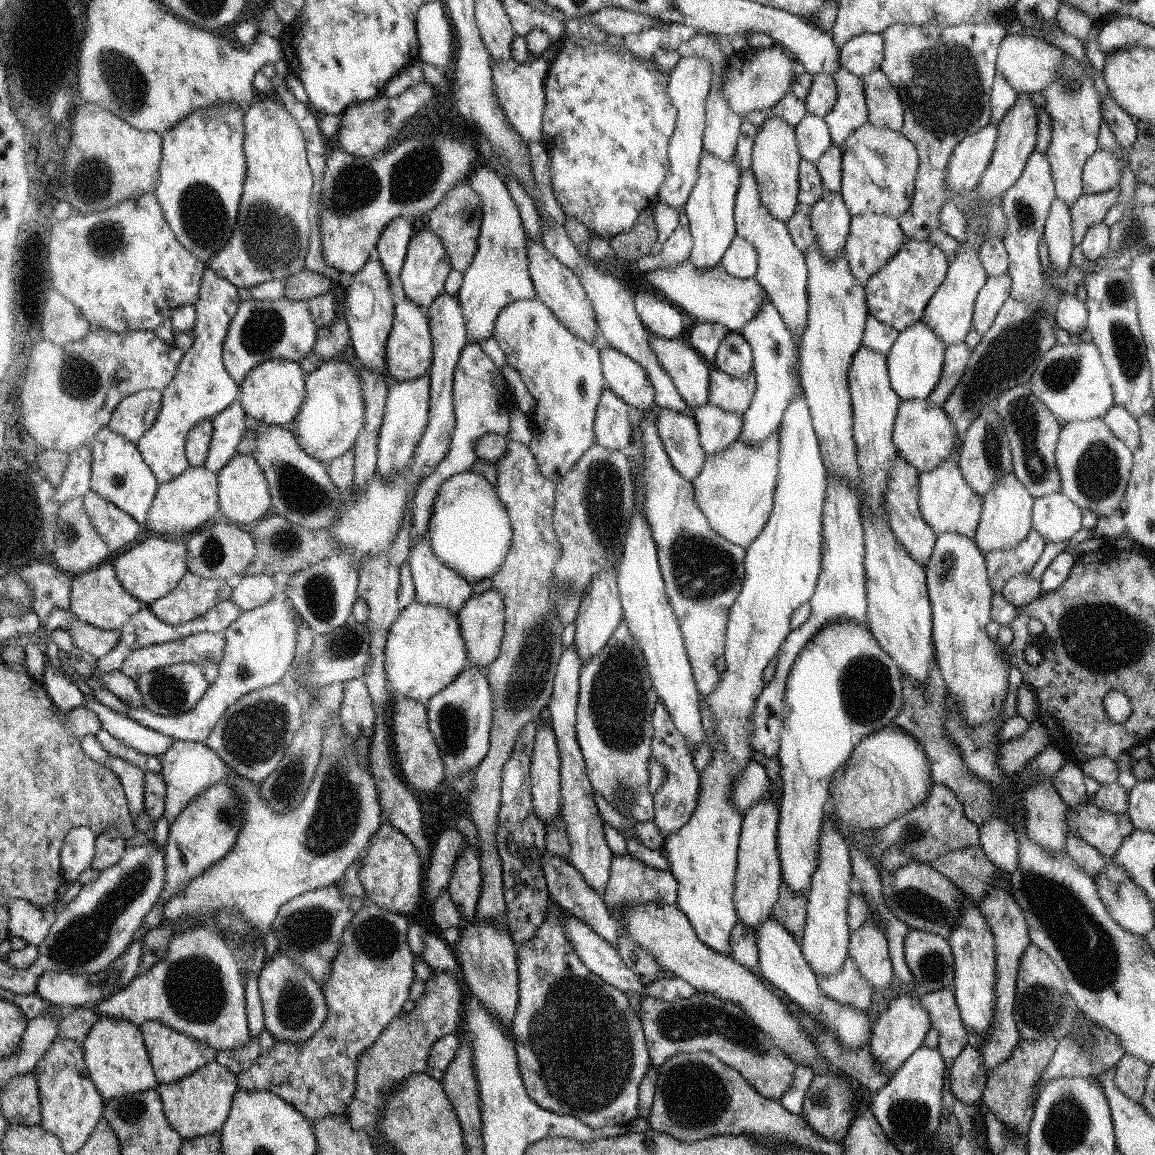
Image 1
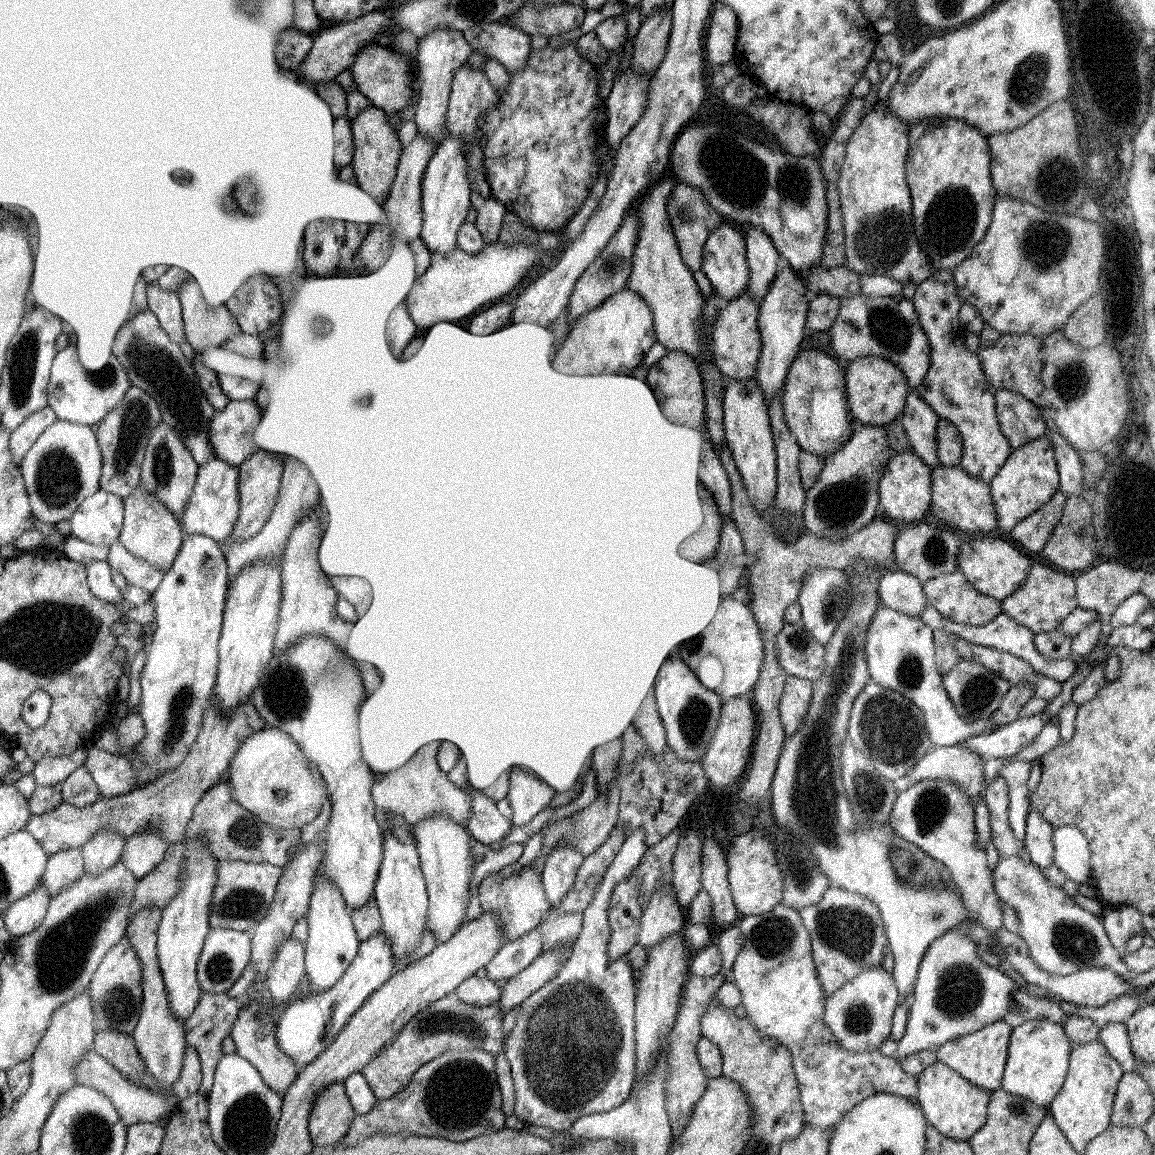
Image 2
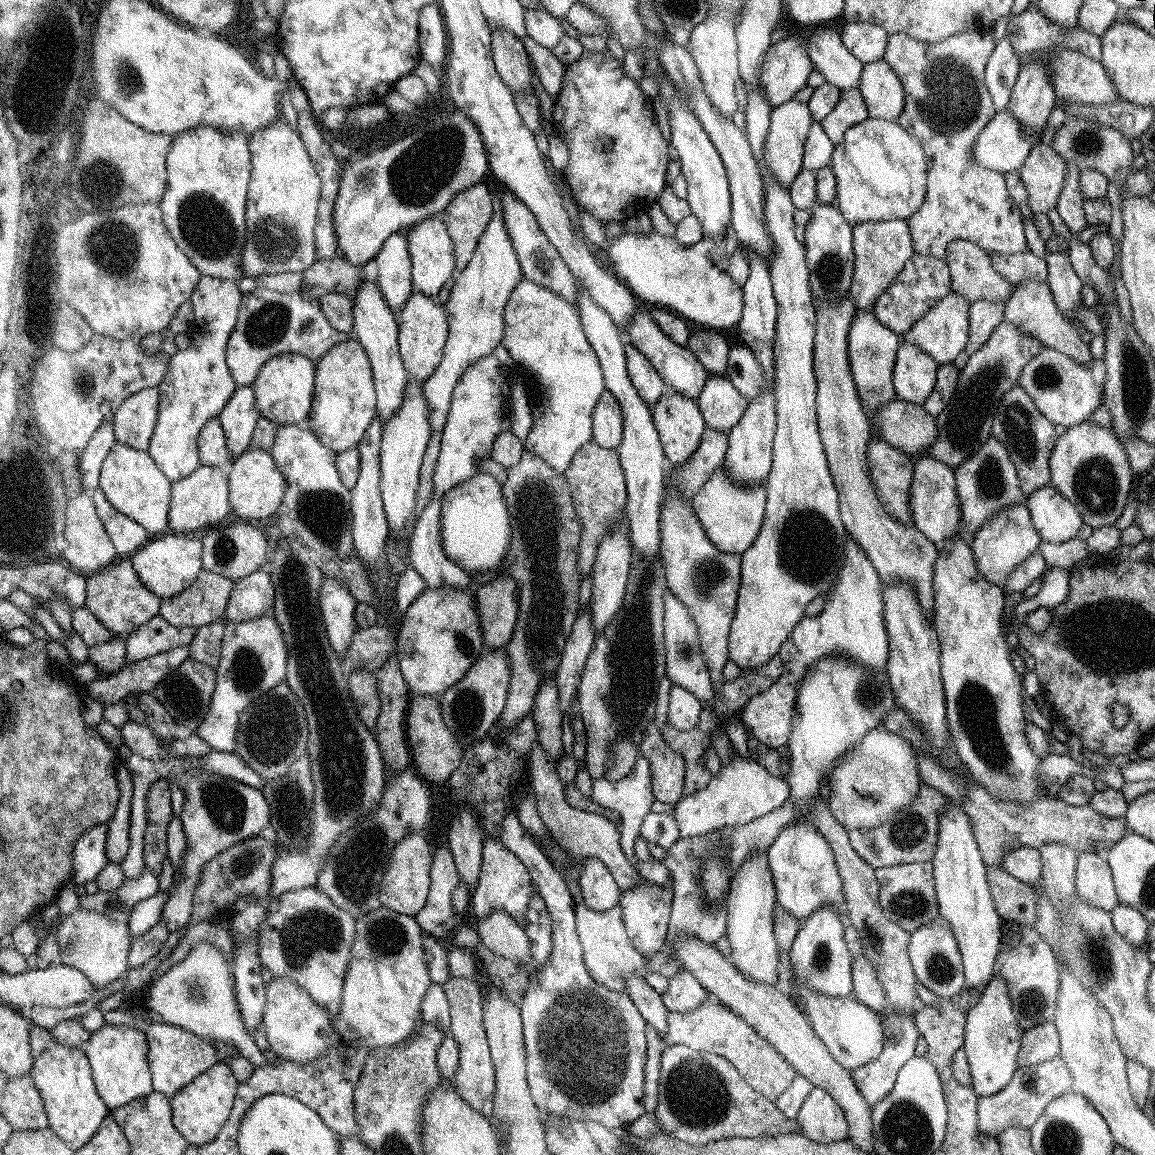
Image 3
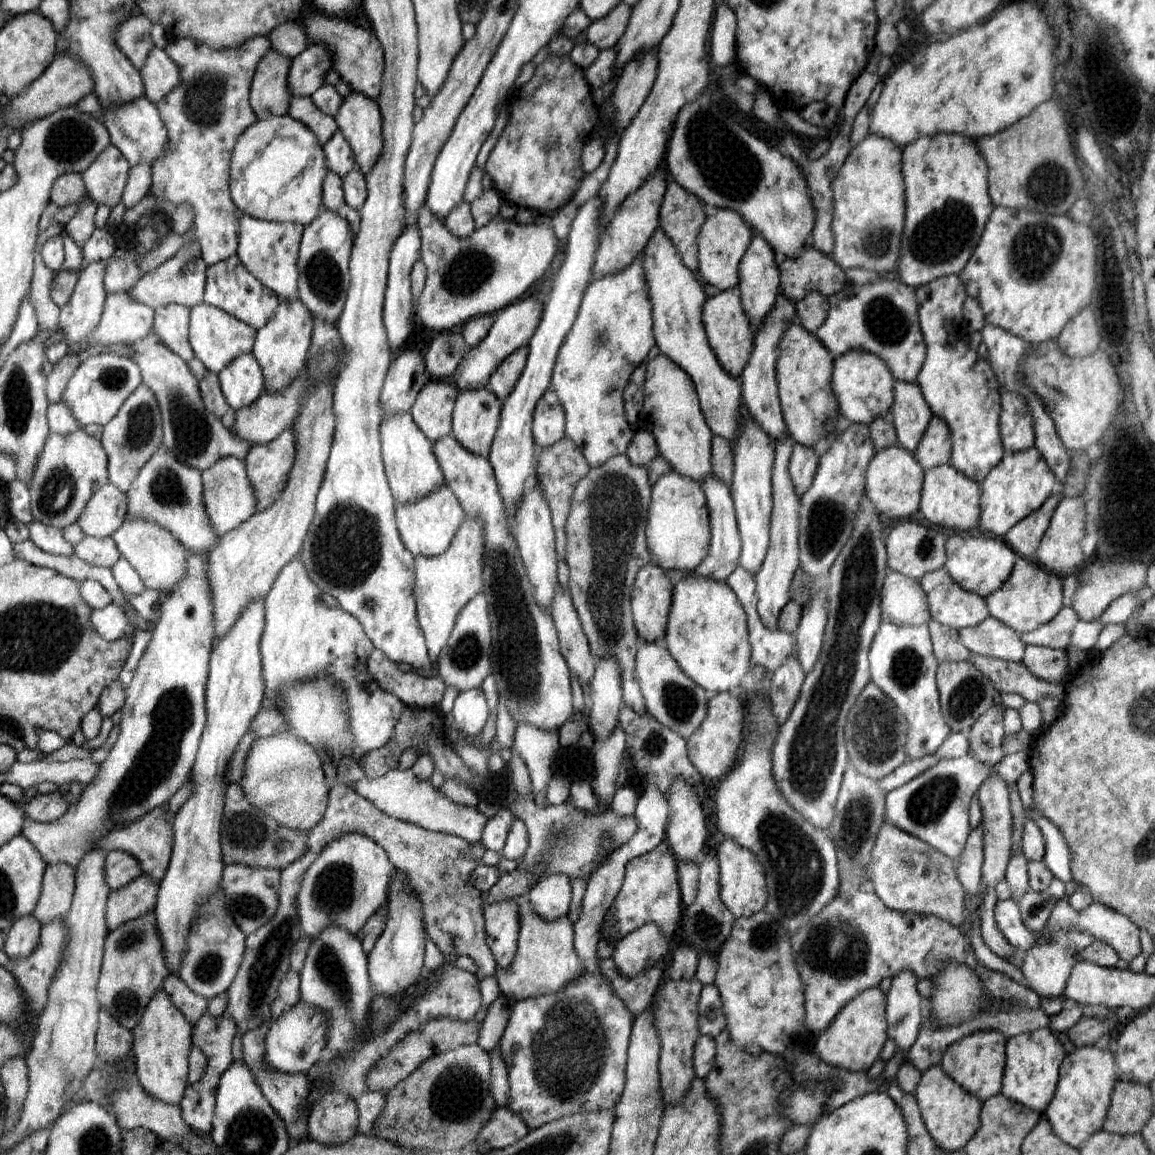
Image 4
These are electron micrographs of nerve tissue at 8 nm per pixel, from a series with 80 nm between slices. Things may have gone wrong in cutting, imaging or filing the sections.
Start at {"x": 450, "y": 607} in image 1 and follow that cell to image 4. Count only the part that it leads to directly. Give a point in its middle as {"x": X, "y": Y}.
{"x": 724, "y": 556}

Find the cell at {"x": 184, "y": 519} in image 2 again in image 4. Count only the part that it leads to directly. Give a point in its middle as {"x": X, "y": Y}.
{"x": 229, "y": 498}

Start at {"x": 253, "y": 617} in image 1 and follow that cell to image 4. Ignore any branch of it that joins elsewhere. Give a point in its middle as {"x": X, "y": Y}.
{"x": 902, "y": 663}

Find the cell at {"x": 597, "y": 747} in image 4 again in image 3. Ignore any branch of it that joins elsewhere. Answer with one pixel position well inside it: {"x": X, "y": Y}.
{"x": 583, "y": 835}

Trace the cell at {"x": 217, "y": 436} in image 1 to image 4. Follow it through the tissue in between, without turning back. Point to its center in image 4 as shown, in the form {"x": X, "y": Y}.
{"x": 911, "y": 416}

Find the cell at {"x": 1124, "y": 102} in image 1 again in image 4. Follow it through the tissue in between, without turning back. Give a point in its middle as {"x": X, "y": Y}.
{"x": 12, "y": 62}

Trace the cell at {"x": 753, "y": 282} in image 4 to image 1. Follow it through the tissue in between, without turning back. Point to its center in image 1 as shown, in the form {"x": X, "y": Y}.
{"x": 393, "y": 243}

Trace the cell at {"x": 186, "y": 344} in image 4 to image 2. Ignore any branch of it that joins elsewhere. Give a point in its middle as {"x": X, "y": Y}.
{"x": 168, "y": 306}

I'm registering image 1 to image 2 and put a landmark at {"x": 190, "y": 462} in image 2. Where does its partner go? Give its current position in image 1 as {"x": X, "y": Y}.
{"x": 964, "y": 462}

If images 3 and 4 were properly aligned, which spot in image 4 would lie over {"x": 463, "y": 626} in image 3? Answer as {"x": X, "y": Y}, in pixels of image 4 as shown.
{"x": 691, "y": 626}

